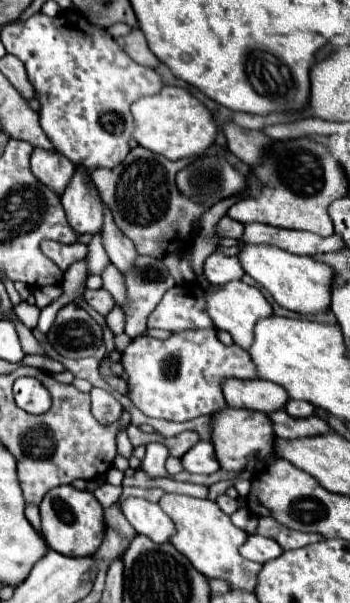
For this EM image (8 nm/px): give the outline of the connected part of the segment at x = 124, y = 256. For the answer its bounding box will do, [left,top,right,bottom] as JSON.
[103,208,137,274]

